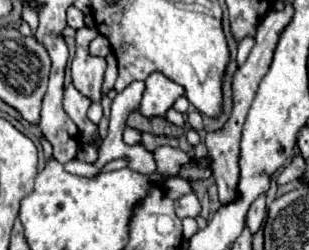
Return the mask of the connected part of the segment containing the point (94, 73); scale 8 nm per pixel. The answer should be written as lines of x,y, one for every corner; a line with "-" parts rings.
79,28
75,32
75,58
71,62
71,76
75,88
93,98
95,102
101,100
101,82
103,72
107,68
107,60
101,56
89,54
89,42
97,36
95,28

